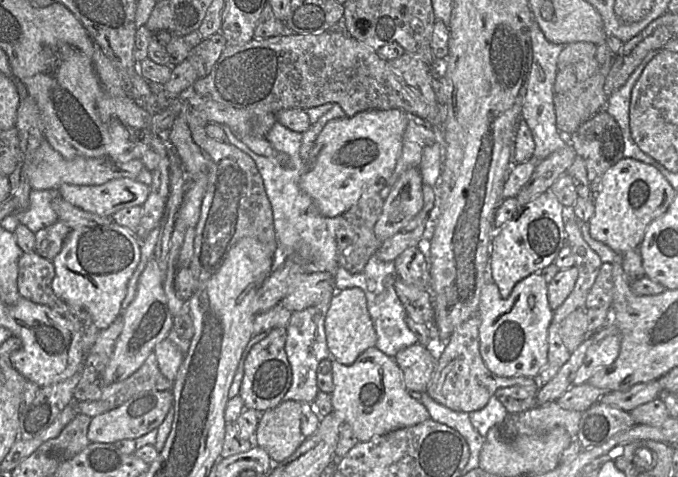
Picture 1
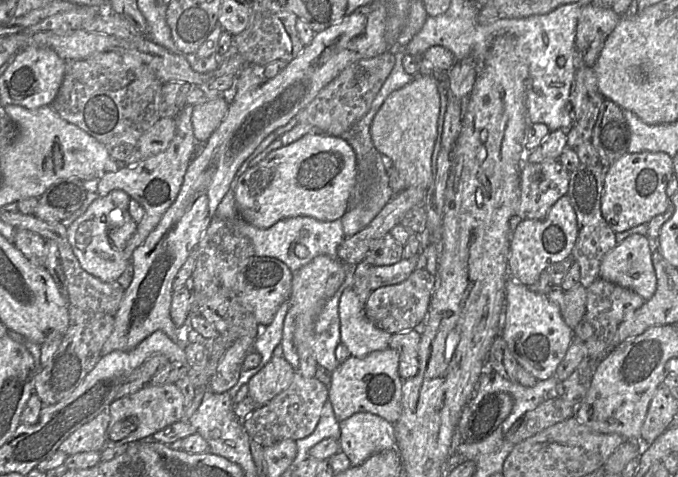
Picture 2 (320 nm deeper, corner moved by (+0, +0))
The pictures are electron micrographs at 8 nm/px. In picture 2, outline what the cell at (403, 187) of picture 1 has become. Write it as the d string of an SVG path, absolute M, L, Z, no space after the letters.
M417 74L406 86L391 93L375 115L371 138L376 150L388 157L405 180L405 187L429 189L434 183L432 154L437 139L440 113L439 81L432 75Z

